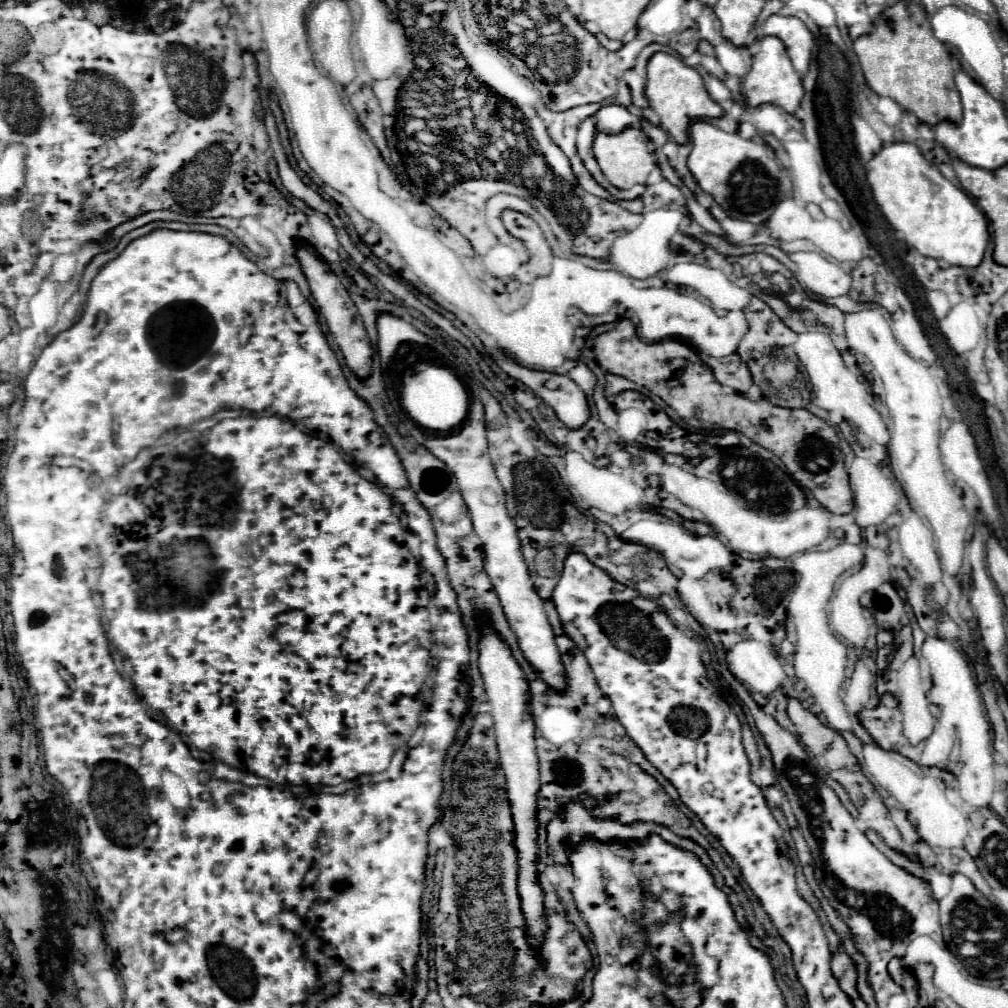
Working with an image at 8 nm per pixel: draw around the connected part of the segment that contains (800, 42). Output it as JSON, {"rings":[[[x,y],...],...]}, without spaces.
{"rings":[[[769,16],[761,26],[761,36],[777,36],[797,68],[797,72],[805,72],[811,58],[813,48],[813,34],[807,30],[807,26],[795,18],[795,16]]]}

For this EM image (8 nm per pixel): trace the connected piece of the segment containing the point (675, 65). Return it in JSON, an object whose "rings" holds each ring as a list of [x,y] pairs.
{"rings":[[[657,52],[649,58],[645,96],[649,100],[649,106],[661,118],[661,128],[677,144],[685,144],[689,140],[687,130],[689,130],[691,122],[695,122],[699,118],[717,118],[723,114],[723,108],[715,100],[711,100],[711,96],[707,94],[699,72],[695,68],[685,66],[677,56],[671,56],[667,52]]]}

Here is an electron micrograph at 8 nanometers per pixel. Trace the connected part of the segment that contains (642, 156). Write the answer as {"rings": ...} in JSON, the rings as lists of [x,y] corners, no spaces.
{"rings":[[[625,128],[619,134],[597,134],[593,142],[593,152],[595,160],[601,166],[605,178],[615,186],[615,188],[631,188],[633,184],[645,184],[651,170],[657,166],[653,148],[649,146],[651,140],[645,136],[643,130],[635,128]]]}

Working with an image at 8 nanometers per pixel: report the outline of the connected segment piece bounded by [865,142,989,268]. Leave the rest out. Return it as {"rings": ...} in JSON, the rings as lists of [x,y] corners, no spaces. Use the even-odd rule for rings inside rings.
{"rings":[[[885,144],[865,168],[867,182],[883,216],[911,248],[953,266],[973,268],[981,262],[989,242],[985,214],[963,190],[953,186],[931,162],[927,162],[915,144]]]}

